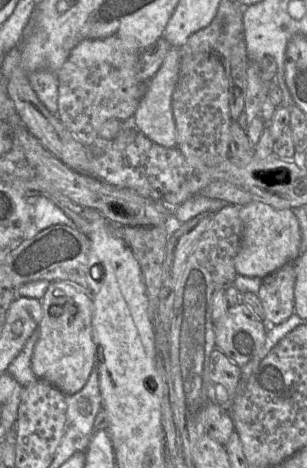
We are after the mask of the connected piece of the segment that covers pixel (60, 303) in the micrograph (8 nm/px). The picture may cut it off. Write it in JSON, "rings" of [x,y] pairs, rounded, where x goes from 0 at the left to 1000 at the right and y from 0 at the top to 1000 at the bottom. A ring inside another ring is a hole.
{"rings":[[[212,600],[163,603],[134,639],[137,677],[127,690],[127,722],[101,763],[104,793],[124,812],[140,812],[212,844],[261,835],[313,782],[313,737],[300,714],[303,647],[290,626]]]}

